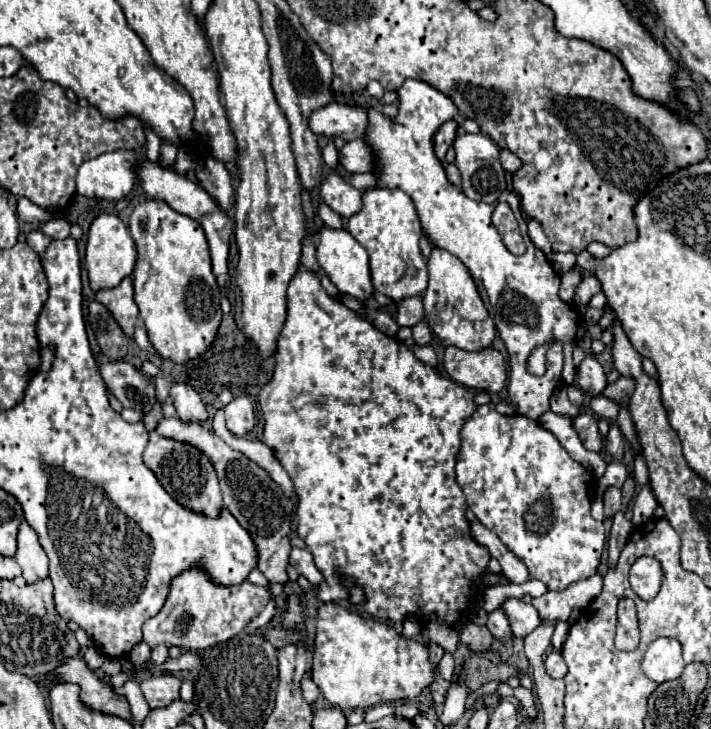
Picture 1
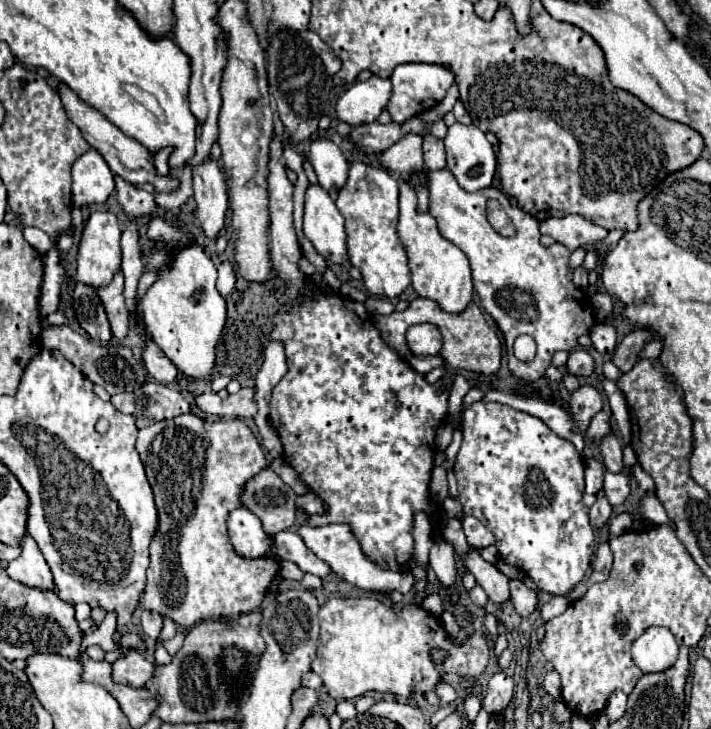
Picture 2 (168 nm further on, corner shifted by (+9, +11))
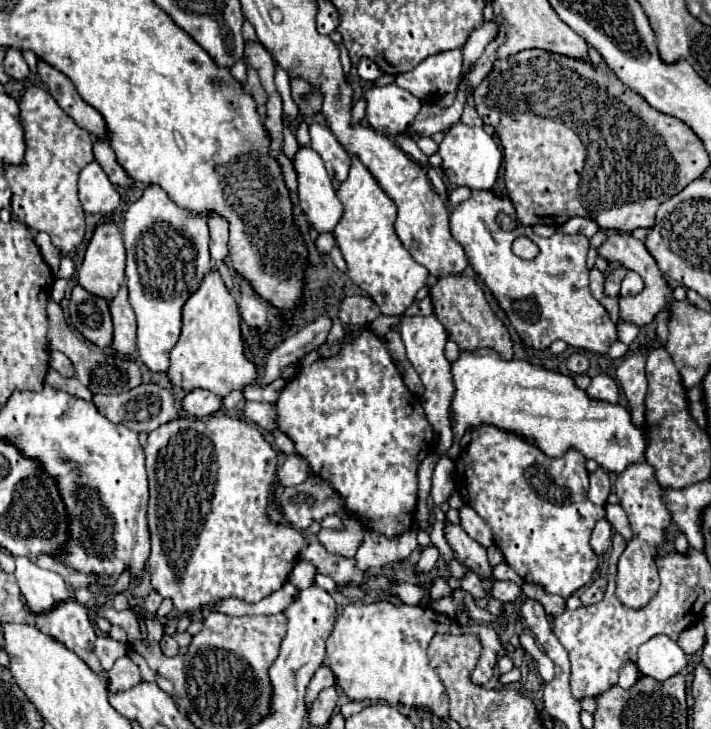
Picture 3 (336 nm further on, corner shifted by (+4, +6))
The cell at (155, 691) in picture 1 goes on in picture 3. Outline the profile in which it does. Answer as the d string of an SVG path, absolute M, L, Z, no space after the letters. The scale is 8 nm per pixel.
M118 658L112 666L112 670L106 674L106 682L108 682L108 690L110 692L124 692L130 690L132 686L136 686L142 680L140 676L140 668L128 658Z

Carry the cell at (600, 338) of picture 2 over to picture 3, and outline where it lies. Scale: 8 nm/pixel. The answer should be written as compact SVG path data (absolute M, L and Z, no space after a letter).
M622 324L622 328L620 328L620 340L626 342L626 344L632 344L634 338L638 336L638 332L640 332L640 328L636 324Z

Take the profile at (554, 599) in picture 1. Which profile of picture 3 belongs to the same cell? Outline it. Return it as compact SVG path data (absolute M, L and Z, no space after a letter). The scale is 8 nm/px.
M492 580L492 588L490 588L490 596L494 596L500 602L516 602L522 596L520 586L516 586L514 582L500 582L500 580Z

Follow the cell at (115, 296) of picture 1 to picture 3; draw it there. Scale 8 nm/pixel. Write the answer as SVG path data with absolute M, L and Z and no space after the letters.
M122 284L116 298L110 302L110 312L114 320L114 340L112 348L124 356L136 350L136 316L128 302L128 288Z

